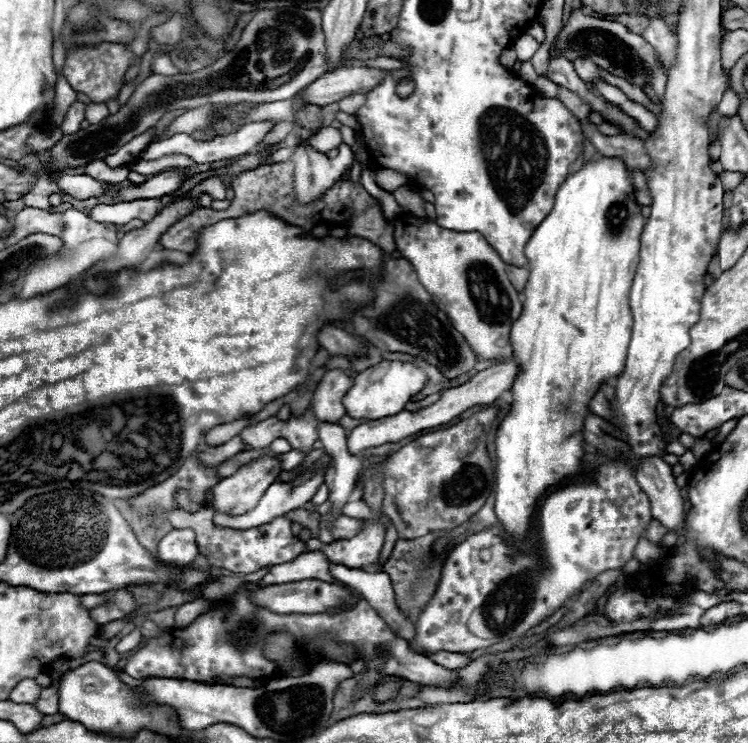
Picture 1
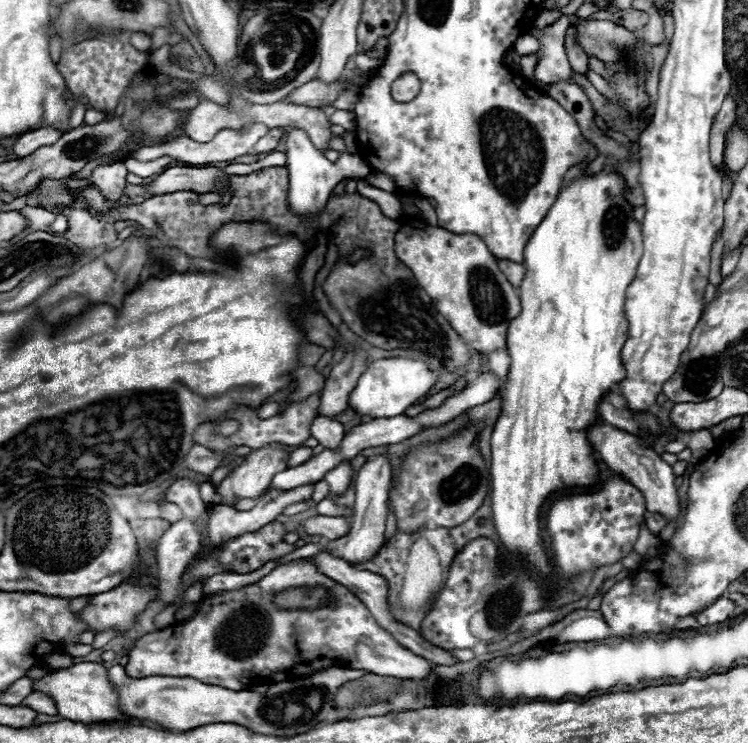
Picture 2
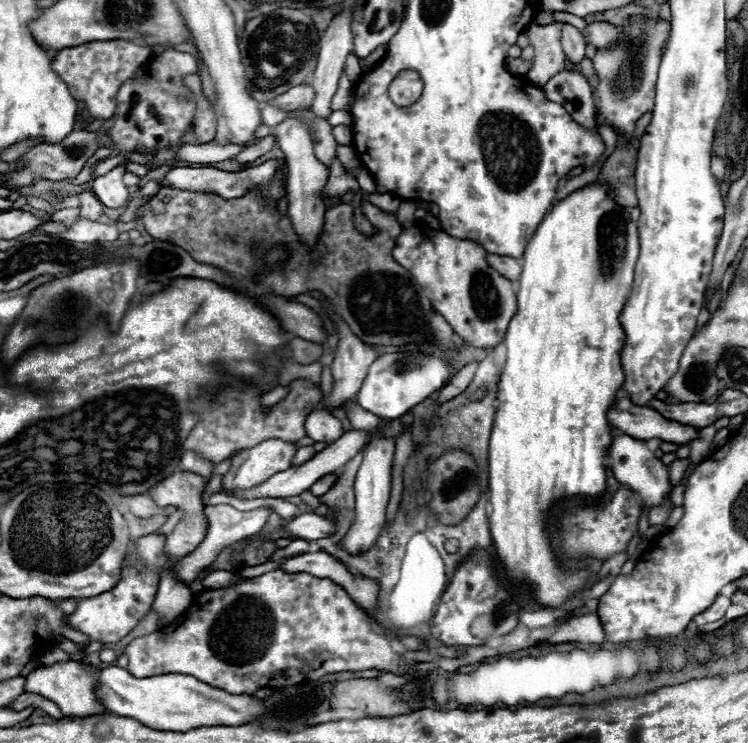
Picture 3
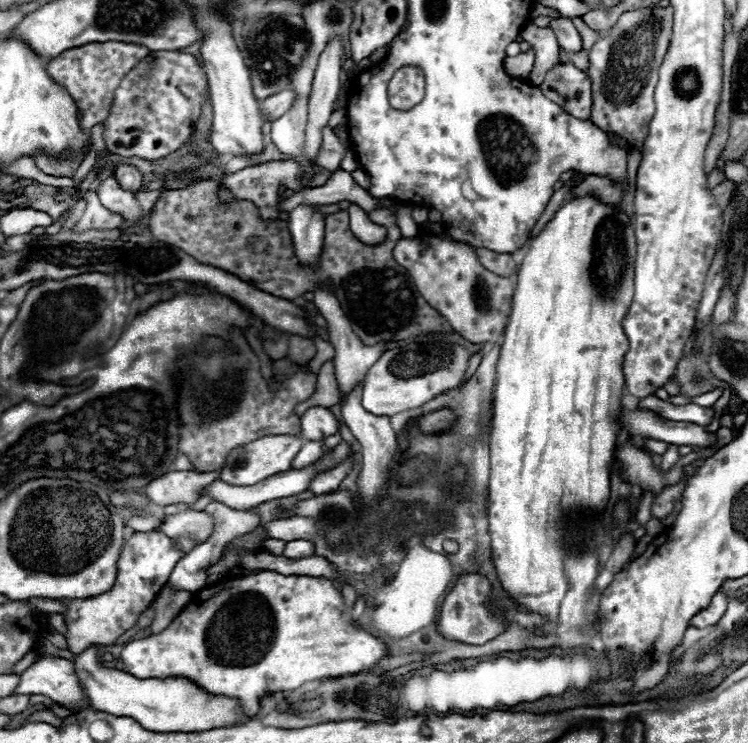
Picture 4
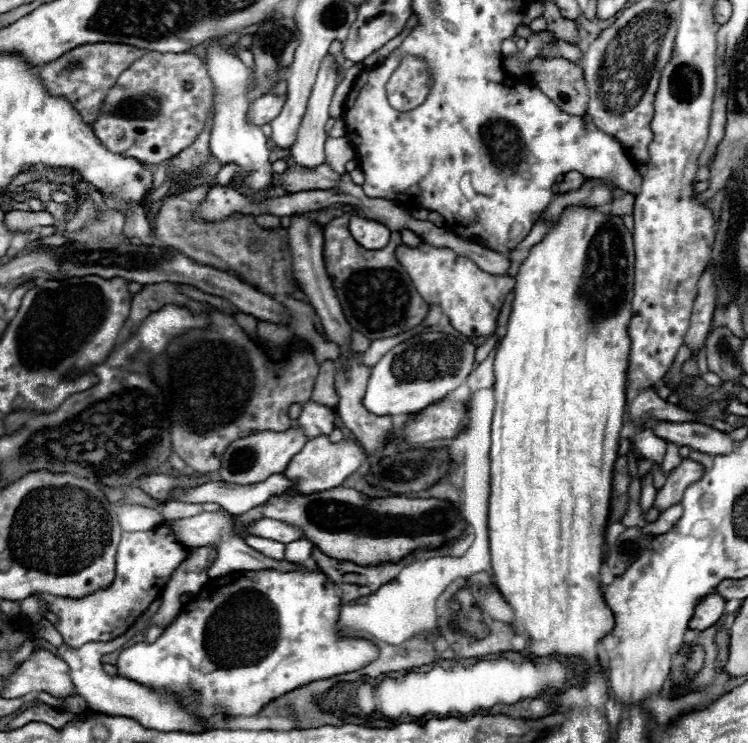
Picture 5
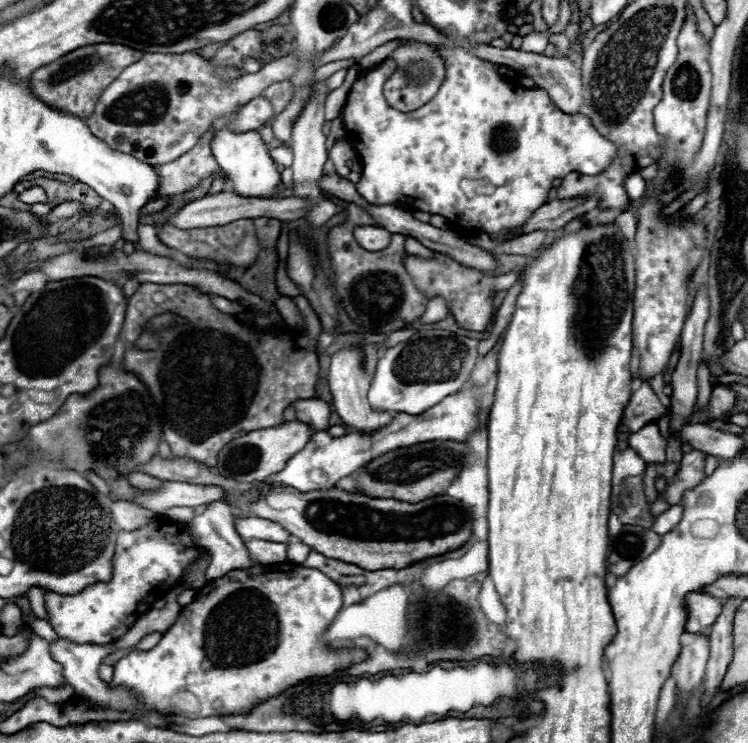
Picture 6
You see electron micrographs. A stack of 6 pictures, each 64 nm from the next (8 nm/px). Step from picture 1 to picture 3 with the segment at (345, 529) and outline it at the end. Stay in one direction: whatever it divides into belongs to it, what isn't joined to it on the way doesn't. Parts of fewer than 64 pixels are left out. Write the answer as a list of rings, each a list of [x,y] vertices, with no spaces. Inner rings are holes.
[[[300,514],[292,518],[286,528],[290,538],[304,538],[304,540],[318,540],[318,538],[328,538],[334,534],[336,524],[318,516],[318,514]]]

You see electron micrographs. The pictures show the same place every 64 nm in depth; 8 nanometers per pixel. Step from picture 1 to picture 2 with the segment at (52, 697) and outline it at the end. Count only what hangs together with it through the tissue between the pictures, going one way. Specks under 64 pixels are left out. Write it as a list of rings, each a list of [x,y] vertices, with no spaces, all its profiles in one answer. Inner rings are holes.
[[[34,692],[34,694],[26,696],[26,700],[22,700],[20,706],[34,708],[36,712],[42,712],[42,714],[48,714],[48,716],[58,714],[58,710],[56,710],[56,702],[54,702],[50,696],[42,694],[42,692]]]

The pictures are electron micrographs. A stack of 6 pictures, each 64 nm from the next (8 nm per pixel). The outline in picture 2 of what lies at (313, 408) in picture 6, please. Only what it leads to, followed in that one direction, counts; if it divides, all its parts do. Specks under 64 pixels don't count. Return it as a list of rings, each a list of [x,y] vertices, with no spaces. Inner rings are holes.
[[[318,414],[318,416],[314,418],[312,426],[310,426],[310,434],[312,434],[312,438],[316,438],[324,448],[336,450],[336,448],[340,446],[340,442],[342,442],[346,430],[344,430],[344,426],[342,426],[338,420],[326,418],[326,416],[320,416],[320,414]]]

